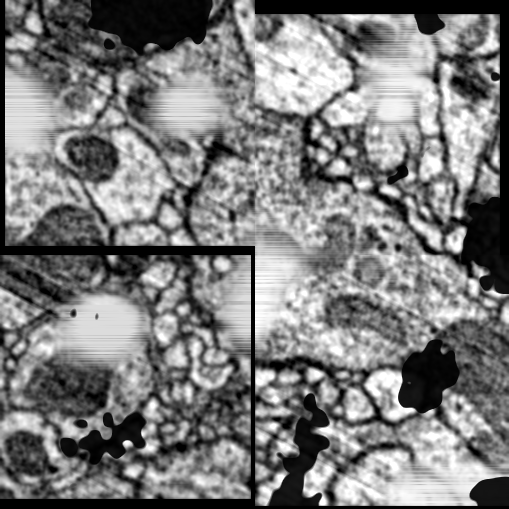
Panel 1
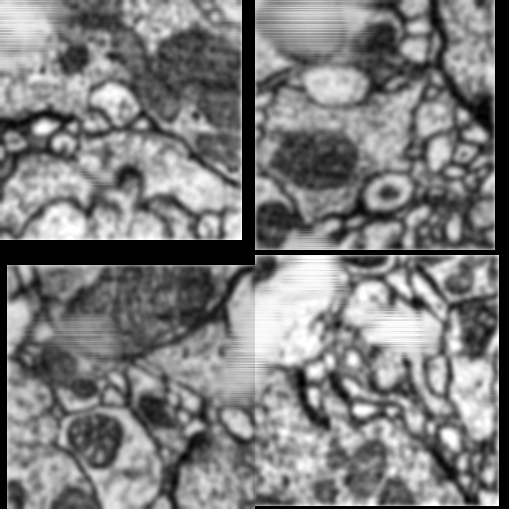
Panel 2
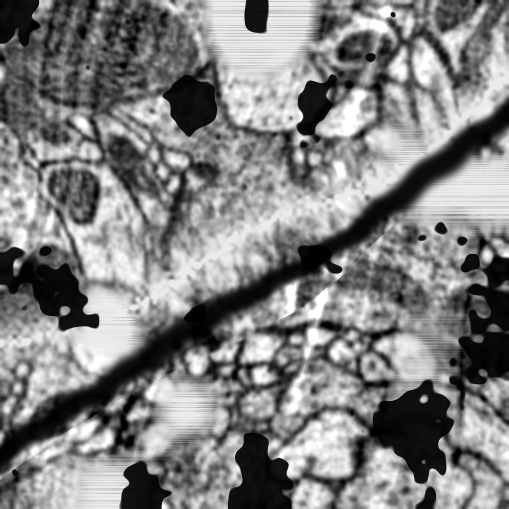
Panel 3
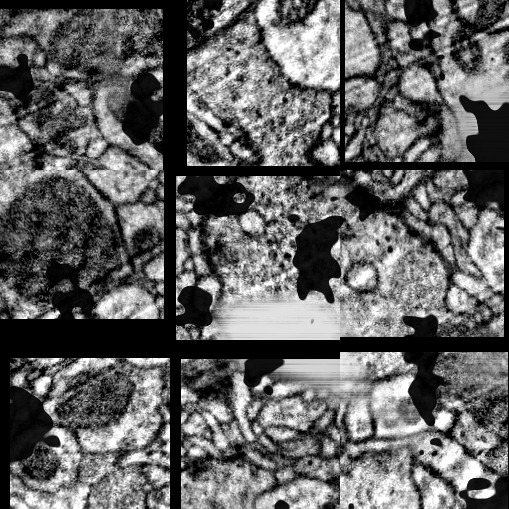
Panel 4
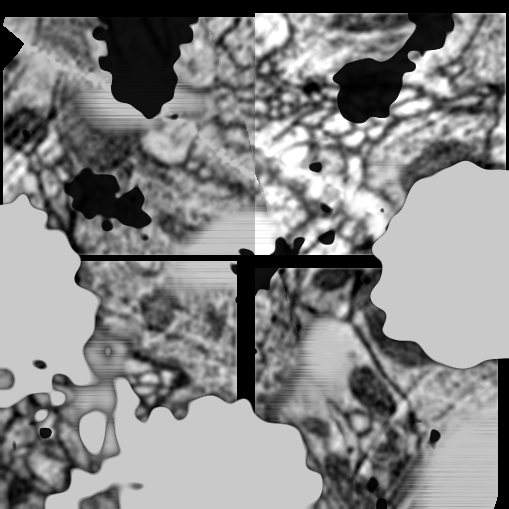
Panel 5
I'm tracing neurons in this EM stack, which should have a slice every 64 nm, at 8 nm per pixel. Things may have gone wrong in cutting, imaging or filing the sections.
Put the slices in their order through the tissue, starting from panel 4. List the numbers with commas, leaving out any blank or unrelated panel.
4, 5, 1, 3, 2

